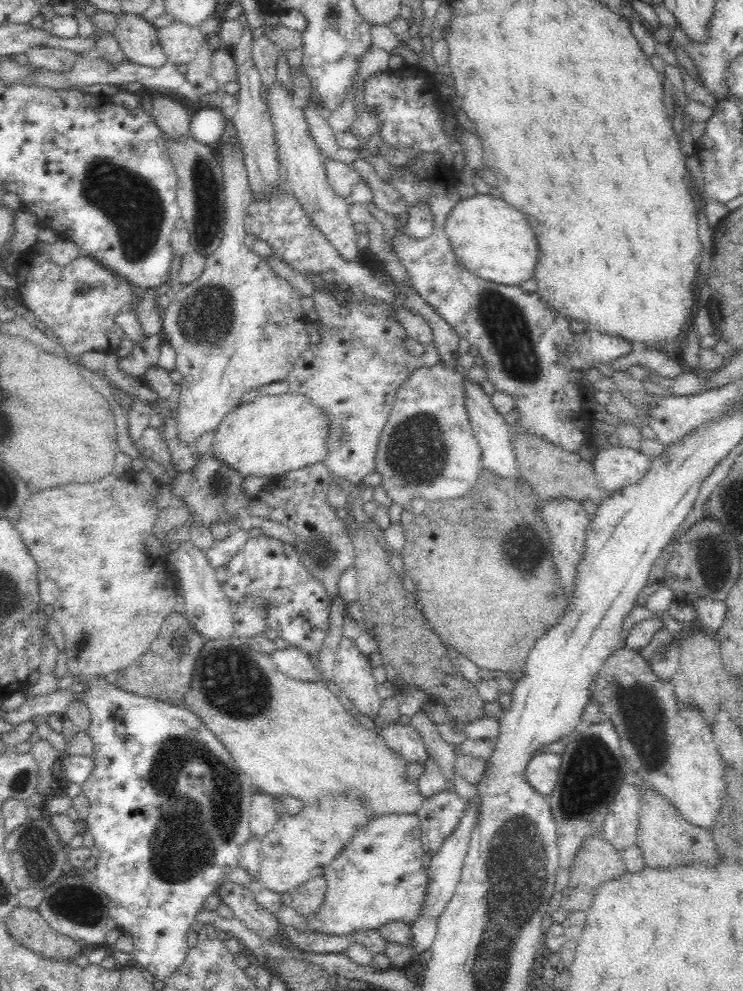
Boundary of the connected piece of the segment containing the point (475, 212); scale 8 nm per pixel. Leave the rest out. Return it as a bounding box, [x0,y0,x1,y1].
[444,194,538,286]

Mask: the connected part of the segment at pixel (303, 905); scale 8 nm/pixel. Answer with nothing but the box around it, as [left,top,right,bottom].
[290,876,327,919]

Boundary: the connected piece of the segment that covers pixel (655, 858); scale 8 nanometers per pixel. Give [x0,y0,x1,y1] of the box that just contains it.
[638,786,718,868]

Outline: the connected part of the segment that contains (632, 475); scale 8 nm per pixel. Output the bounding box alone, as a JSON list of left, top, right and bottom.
[592,445,651,491]

